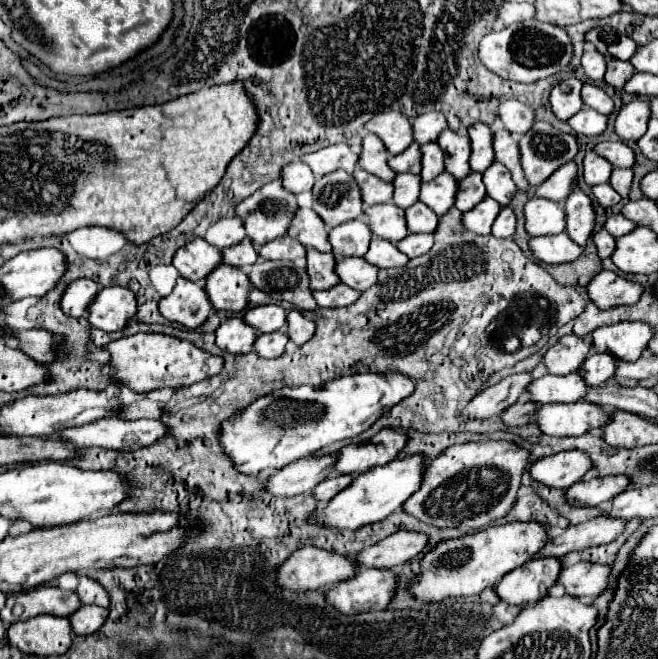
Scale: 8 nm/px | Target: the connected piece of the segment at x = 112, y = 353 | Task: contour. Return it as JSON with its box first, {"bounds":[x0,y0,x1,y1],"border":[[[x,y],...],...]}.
{"bounds":[105,334,223,392],"border":[[[133,334],[127,338],[119,338],[105,346],[109,352],[107,366],[115,372],[111,380],[127,386],[133,392],[149,392],[155,388],[183,388],[195,382],[201,382],[209,376],[215,376],[223,368],[223,360],[213,356],[201,348],[195,348],[187,340],[179,340],[165,334]]]}

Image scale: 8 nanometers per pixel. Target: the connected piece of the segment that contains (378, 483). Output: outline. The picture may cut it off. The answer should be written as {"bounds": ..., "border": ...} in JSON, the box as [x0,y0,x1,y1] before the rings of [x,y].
{"bounds":[309,456,425,530],"border":[[[399,456],[385,466],[371,468],[369,472],[359,474],[349,484],[349,488],[345,488],[335,498],[331,498],[325,508],[317,508],[315,512],[311,512],[309,522],[319,524],[319,526],[327,526],[327,528],[339,528],[339,530],[359,530],[367,524],[381,522],[389,514],[399,510],[401,504],[413,492],[417,492],[417,488],[421,486],[423,468],[425,468],[425,458],[423,456],[409,456],[409,458]]]}

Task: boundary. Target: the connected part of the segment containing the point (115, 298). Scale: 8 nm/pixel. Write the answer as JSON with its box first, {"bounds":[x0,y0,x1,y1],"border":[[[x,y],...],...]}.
{"bounds":[87,286,137,332],"border":[[[121,286],[101,288],[87,308],[89,324],[105,332],[121,330],[137,312],[137,300],[131,290]]]}

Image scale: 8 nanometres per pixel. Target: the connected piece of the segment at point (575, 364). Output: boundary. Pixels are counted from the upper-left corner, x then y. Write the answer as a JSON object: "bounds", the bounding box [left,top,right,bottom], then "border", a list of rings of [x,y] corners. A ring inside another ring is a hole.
{"bounds":[541,336,591,376],"border":[[[563,336],[553,344],[541,362],[547,366],[547,370],[555,376],[565,376],[571,372],[577,372],[577,368],[583,364],[585,356],[591,350],[591,340],[589,338],[579,338],[579,336]]]}

